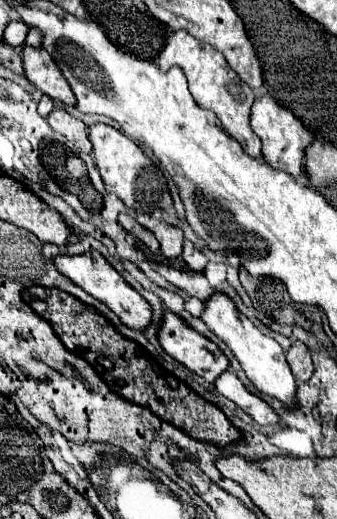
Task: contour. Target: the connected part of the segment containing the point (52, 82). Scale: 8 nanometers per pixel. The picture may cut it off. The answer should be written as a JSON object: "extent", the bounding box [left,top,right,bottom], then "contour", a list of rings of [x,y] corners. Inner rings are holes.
{"extent":[21,45,75,105],"contour":[[[25,45],[25,49],[21,51],[21,59],[29,83],[33,83],[39,91],[43,91],[55,101],[61,101],[65,105],[75,105],[75,97],[69,83],[65,81],[63,73],[59,71],[53,57],[45,49],[35,49],[31,45]]]}

